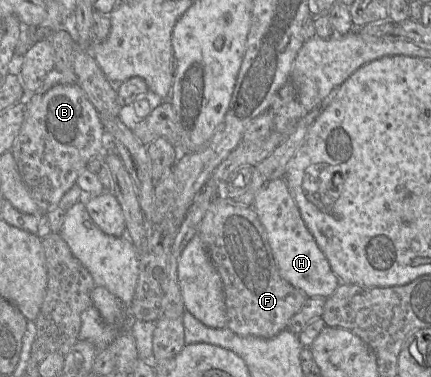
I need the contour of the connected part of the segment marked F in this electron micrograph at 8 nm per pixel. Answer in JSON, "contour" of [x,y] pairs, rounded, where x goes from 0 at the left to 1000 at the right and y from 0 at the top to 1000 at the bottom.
{"contour":[[[510,520],[499,523],[466,586],[459,623],[517,751],[529,846],[527,870],[557,891],[615,899],[631,897],[666,873],[677,841],[701,817],[717,788],[650,729],[617,610],[587,549],[538,544]]]}

